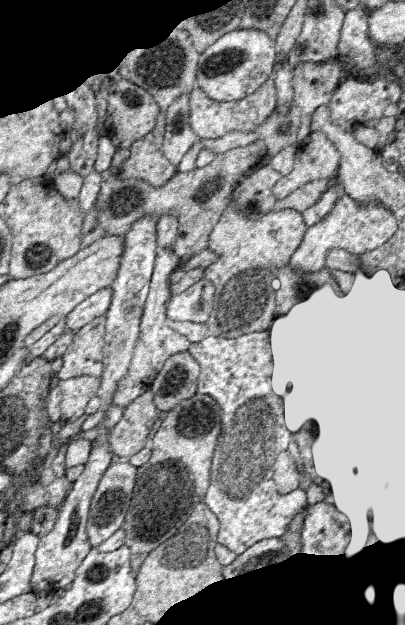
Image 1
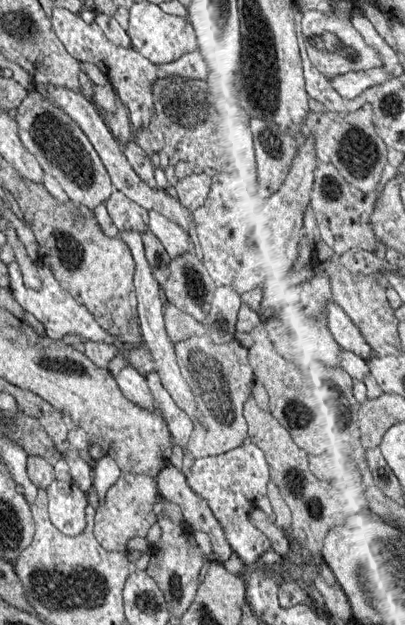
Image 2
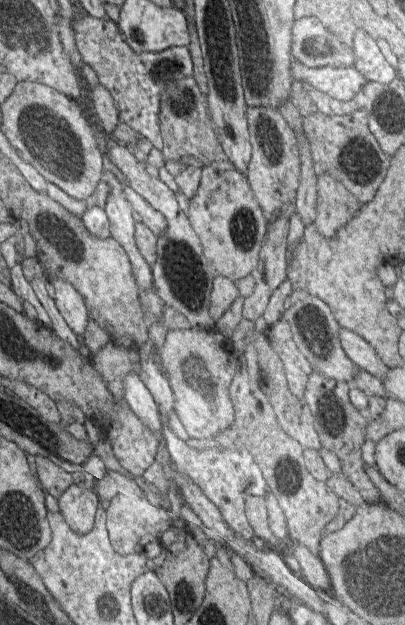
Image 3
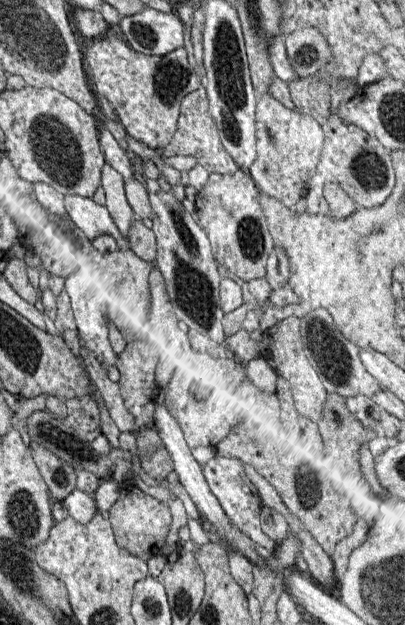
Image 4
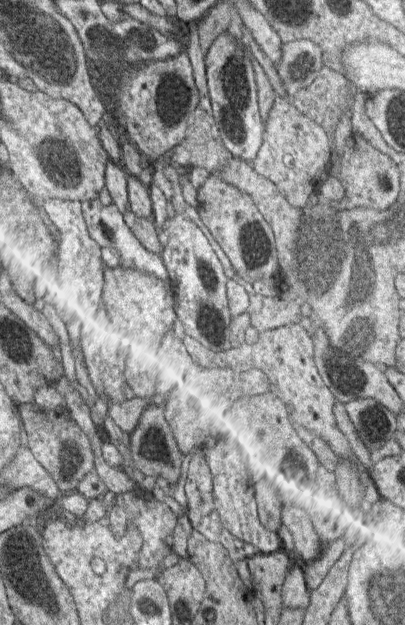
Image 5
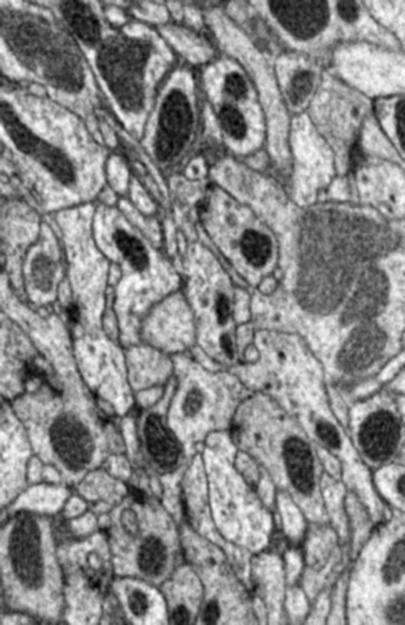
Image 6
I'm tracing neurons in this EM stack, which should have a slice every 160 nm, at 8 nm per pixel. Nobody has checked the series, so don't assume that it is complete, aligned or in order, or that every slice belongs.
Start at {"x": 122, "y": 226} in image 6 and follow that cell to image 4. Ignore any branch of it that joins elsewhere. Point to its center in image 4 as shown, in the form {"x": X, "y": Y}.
{"x": 93, "y": 220}

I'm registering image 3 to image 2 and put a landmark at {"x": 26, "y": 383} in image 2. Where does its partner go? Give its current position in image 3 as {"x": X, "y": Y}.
{"x": 15, "y": 372}

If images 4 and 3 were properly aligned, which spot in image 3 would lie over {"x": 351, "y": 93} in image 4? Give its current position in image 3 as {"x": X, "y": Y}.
{"x": 348, "y": 91}

